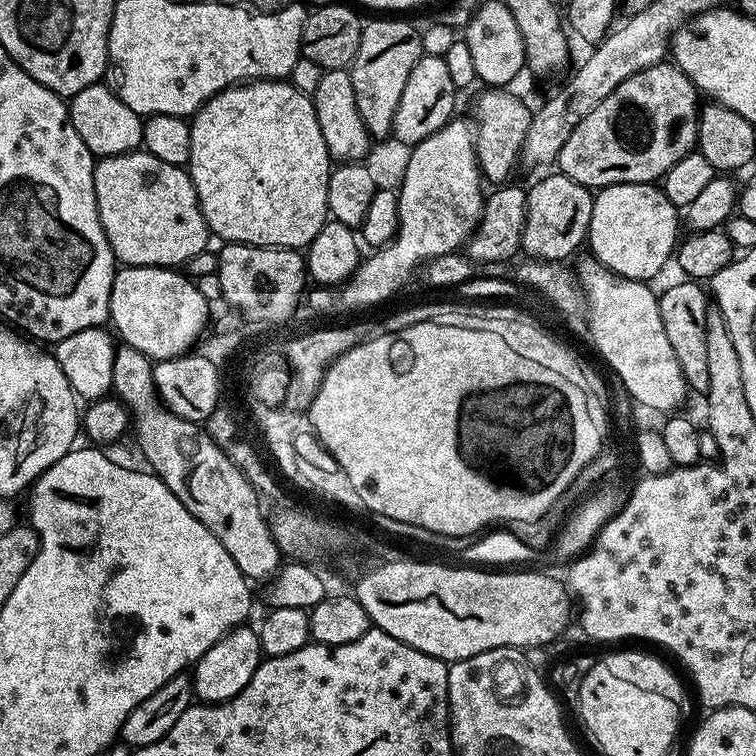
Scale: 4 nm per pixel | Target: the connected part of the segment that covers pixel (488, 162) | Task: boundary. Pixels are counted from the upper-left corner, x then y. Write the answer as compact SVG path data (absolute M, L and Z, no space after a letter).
M489 87L477 98L476 105L472 108L476 160L480 164L483 179L489 185L492 183L492 186L504 186L511 181L508 179L511 178L516 163L521 163L526 134L532 125L533 109L527 108L514 93L508 91L512 90Z

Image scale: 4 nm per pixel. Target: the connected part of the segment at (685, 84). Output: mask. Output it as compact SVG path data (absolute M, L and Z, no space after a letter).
M661 62L626 78L614 94L606 94L566 138L558 161L559 175L578 182L586 189L599 190L615 184L651 184L659 181L688 152L696 148L698 90L672 62Z

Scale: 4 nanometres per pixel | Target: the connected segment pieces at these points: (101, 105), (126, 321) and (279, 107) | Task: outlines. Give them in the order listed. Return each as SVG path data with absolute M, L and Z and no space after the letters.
M107 83L91 84L86 86L86 90L78 90L78 94L74 94L67 101L67 105L68 120L74 126L74 130L78 130L78 138L82 138L82 142L86 142L86 146L92 152L93 157L103 158L126 154L137 151L143 145L144 120L138 114L134 114L134 110L130 110L130 106L126 106L126 102L122 102L122 98L118 98Z
M120 266L110 290L108 315L115 335L123 343L157 362L183 356L197 347L206 332L208 308L209 300L199 293L197 285L183 271Z
M287 79L282 80L254 80L242 84L234 84L231 88L214 94L196 112L190 120L190 158L186 165L188 177L196 191L200 209L204 220L208 224L208 231L213 237L221 236L221 241L233 244L251 244L258 248L291 248L293 250L307 249L312 239L322 230L322 226L329 219L328 179L332 173L334 161L326 150L326 138L322 138L322 130L318 126L318 114L313 97L299 92Z

